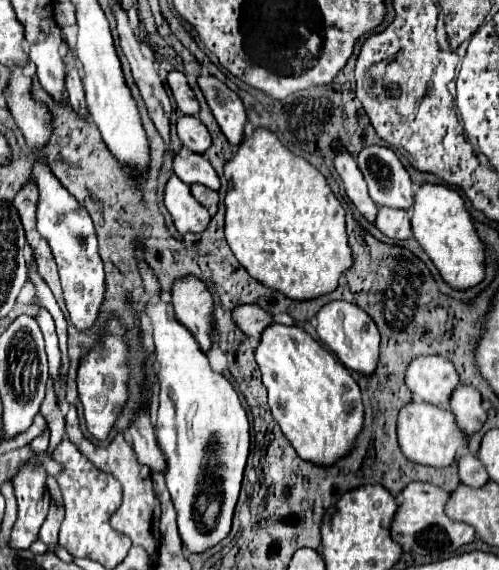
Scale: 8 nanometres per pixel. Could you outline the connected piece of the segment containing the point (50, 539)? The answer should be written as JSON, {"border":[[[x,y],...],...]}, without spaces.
{"border":[[[51,502],[47,520],[43,522],[41,532],[39,532],[39,538],[47,544],[49,552],[53,552],[55,546],[57,546],[57,532],[59,532],[59,526],[61,526],[61,518],[63,518],[63,508],[57,508],[57,506]]]}

